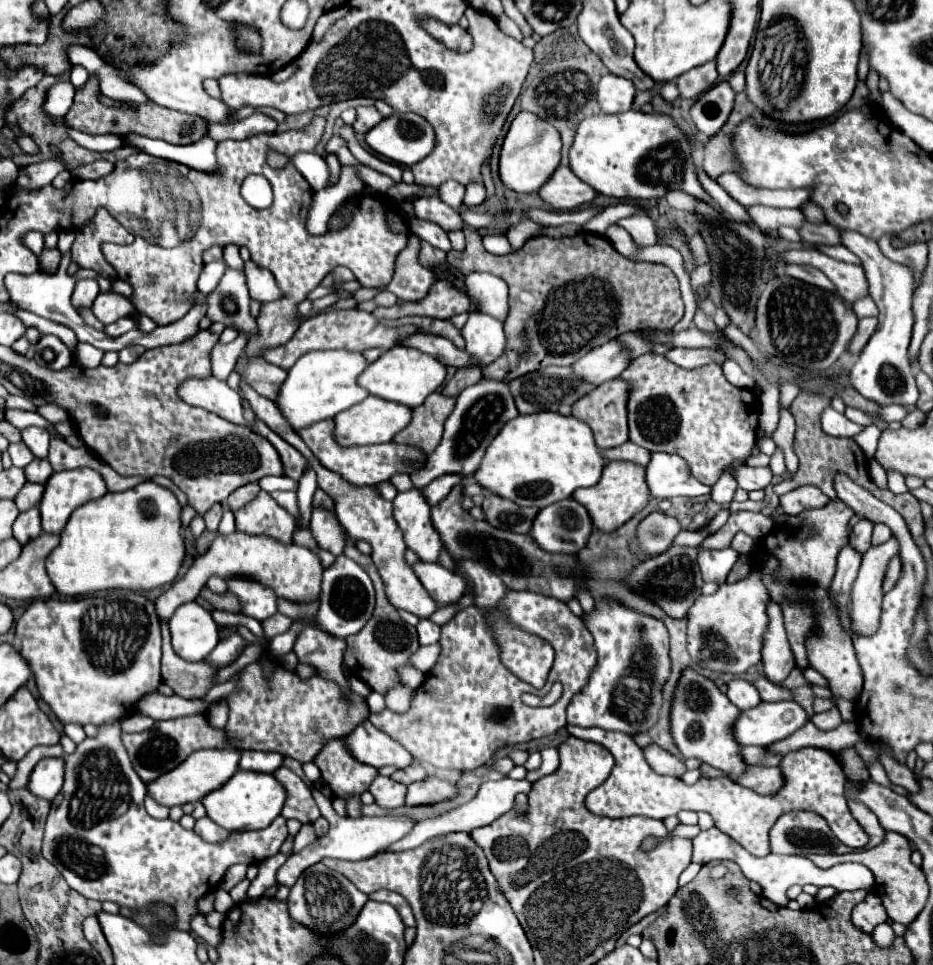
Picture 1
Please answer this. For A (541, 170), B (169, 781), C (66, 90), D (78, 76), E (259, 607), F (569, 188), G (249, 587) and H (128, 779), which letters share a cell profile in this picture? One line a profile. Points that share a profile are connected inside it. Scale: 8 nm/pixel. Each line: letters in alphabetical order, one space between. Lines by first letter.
A
B
C
D
E G
F
H

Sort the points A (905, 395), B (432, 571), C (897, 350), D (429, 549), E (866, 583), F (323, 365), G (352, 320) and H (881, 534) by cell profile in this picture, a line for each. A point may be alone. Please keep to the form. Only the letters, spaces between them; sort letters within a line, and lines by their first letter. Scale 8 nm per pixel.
A C
B
D
E
F
G
H

